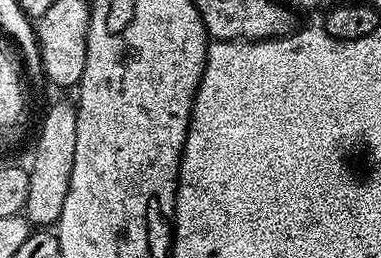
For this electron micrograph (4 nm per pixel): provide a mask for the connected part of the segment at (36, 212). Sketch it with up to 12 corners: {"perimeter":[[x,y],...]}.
{"perimeter":[[73,103],[46,109],[24,215],[54,226],[76,158]]}

